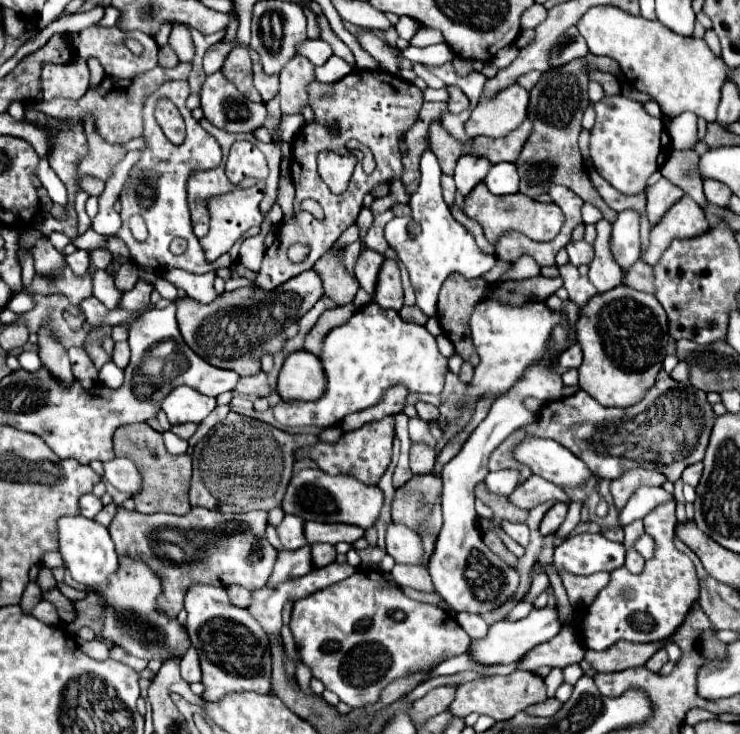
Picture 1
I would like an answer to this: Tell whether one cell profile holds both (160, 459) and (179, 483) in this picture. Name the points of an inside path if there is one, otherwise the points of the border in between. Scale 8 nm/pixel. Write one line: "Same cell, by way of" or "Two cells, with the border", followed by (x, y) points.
Same cell, by way of (172, 469)

